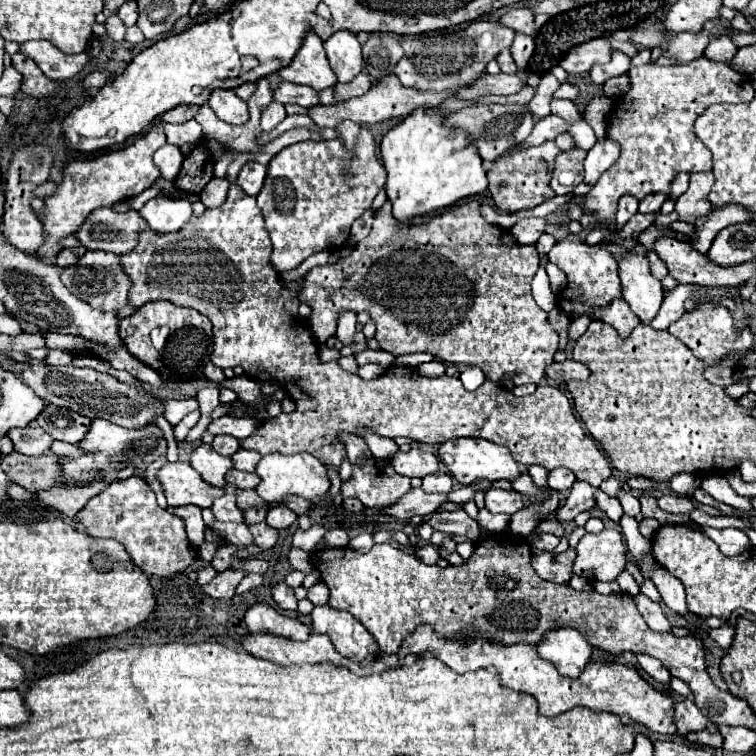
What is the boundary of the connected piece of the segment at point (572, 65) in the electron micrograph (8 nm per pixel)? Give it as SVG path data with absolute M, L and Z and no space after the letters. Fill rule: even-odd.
M607 38L587 40L587 44L579 44L579 48L571 48L567 56L559 62L559 66L569 74L585 74L593 64L605 64L611 58L611 46Z

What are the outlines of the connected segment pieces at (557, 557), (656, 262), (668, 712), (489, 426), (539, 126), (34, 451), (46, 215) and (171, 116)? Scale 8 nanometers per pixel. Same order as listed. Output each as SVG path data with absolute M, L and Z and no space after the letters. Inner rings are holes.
M533 548L533 568L543 580L557 582L557 584L567 584L571 574L573 574L571 568L573 568L575 556L577 556L575 548L569 548L561 554L541 552L541 550Z
M649 252L647 258L649 258L649 262L651 262L651 274L653 274L653 276L663 278L663 276L669 274L669 272L667 272L667 266L663 266L663 260L661 260L655 252Z
M429 624L415 628L415 632L403 640L397 656L403 660L411 654L413 656L431 654L433 658L441 660L443 664L447 664L451 670L455 670L459 674L467 674L467 672L475 672L479 668L491 666L499 672L503 686L535 696L539 702L539 712L543 716L557 716L575 706L587 706L597 712L605 710L605 712L613 712L617 716L627 714L631 720L645 724L649 730L659 732L659 734L677 734L675 720L673 720L671 696L657 692L635 670L631 670L623 664L591 660L591 664L587 664L587 668L581 672L579 678L563 678L553 668L553 664L549 664L537 656L535 646L531 646L531 644L519 642L519 644L505 646L505 644L491 642L485 638L475 638L475 640L465 638L465 642L463 640L459 642L459 640L439 636L437 632L433 632L433 628Z
M231 184L227 200L219 208L207 208L197 222L187 222L181 230L171 234L159 234L153 228L147 228L143 236L139 236L139 244L119 256L119 264L123 264L123 272L131 280L129 306L139 308L151 300L169 300L177 306L193 308L207 316L213 324L213 354L211 362L219 368L235 368L241 366L245 374L259 382L285 382L287 394L295 400L297 408L291 414L279 414L269 420L277 424L277 428L261 428L251 436L241 440L241 448L255 450L259 454L295 454L309 452L319 458L325 466L339 470L343 458L347 456L345 444L341 442L341 434L359 434L361 428L385 438L407 436L425 444L443 444L453 438L483 438L501 446L507 446L511 456L521 466L545 466L547 470L565 466L573 470L577 480L585 480L591 486L599 486L603 480L611 478L613 466L603 450L597 448L595 440L585 432L583 424L575 418L567 396L553 386L537 386L531 396L517 398L511 390L501 388L493 380L485 380L475 392L467 392L459 378L439 376L425 378L417 370L405 370L391 366L375 380L363 380L359 374L345 372L337 360L323 364L319 360L319 348L315 338L311 336L309 320L301 318L297 308L299 300L295 292L299 292L299 284L303 278L283 284L279 272L271 264L271 240L267 230L263 228L265 220L261 210L257 208L255 196L247 196L237 184Z
M551 114L551 116L543 118L543 120L537 120L531 136L523 144L517 144L515 148L529 148L529 146L539 146L545 140L555 140L559 134L567 132L567 128L569 128L569 124L563 118Z
M15 428L15 432L7 434L13 442L15 452L25 454L25 456L43 456L49 454L49 446L51 446L51 436L43 430L43 428Z
M151 126L145 134L137 136L133 144L121 148L121 150L111 150L109 154L99 154L93 158L83 158L83 160L71 160L63 168L63 180L55 188L55 192L47 198L43 198L43 236L45 242L37 250L39 258L47 258L49 262L55 262L55 256L63 250L61 238L67 238L75 234L83 220L97 208L103 206L113 206L115 202L127 200L131 196L137 196L145 188L149 188L157 178L159 178L159 168L153 164L153 154L157 148L165 144L165 134L163 126Z
M177 106L177 108L173 108L173 110L169 110L169 112L165 112L163 116L161 116L161 120L163 122L171 122L171 124L179 124L179 122L187 122L187 120L191 120L195 114L199 112L199 106Z

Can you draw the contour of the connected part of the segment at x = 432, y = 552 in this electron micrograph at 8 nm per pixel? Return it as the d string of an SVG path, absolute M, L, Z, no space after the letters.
M427 544L421 550L417 550L417 556L423 558L427 564L437 564L437 560L439 560L439 546Z

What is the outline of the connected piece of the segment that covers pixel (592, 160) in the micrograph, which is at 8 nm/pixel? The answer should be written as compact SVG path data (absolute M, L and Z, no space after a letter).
M603 138L601 142L597 142L587 152L585 158L585 182L595 184L599 176L617 162L617 158L619 158L619 144L615 144L615 140Z

